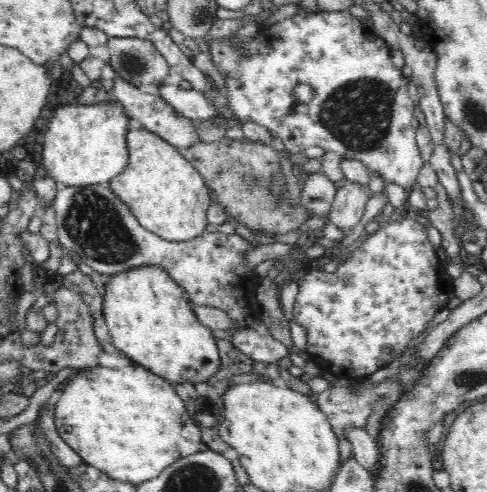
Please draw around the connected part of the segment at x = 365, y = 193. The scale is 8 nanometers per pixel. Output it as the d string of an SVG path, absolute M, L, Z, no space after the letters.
M343 181L338 186L337 195L329 210L327 221L337 225L344 233L361 221L365 213L365 205L371 197L371 190L368 185L360 185L351 181Z

